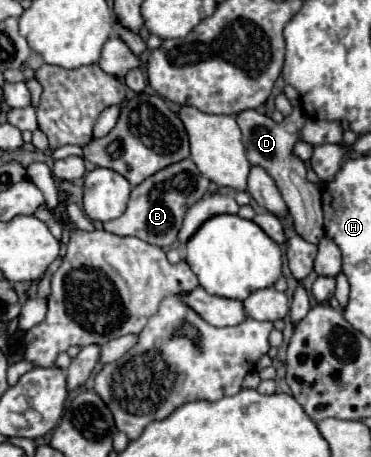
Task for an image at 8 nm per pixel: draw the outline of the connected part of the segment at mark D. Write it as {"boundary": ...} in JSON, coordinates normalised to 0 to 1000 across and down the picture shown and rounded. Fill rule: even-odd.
{"boundary":[[[798,232],[782,254],[765,254],[760,267],[739,267],[728,254],[701,249],[690,241],[658,241],[642,249],[642,276],[652,284],[652,315],[663,324],[668,354],[685,363],[706,363],[744,398],[749,416],[760,420],[760,433],[787,468],[792,499],[803,516],[814,516],[825,530],[857,534],[873,516],[868,495],[868,451],[863,451],[863,407],[825,394],[825,363],[809,346],[792,341],[792,315],[803,311],[809,280],[825,267],[825,249],[814,232]]]}

